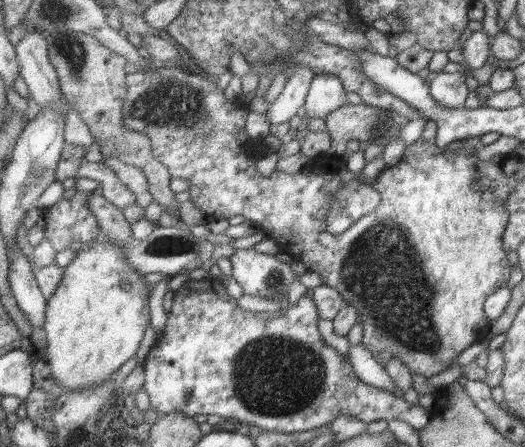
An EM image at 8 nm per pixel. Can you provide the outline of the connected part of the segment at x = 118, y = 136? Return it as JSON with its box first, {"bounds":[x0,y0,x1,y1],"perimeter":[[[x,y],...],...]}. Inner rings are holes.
{"bounds":[45,30,178,216],"perimeter":[[[72,30],[52,32],[52,34],[46,36],[45,40],[47,42],[48,58],[56,71],[59,89],[64,96],[64,100],[66,102],[70,101],[76,106],[78,118],[87,124],[90,134],[100,146],[102,156],[117,158],[120,162],[135,166],[138,170],[141,170],[146,177],[147,189],[151,194],[153,205],[158,209],[164,208],[171,216],[178,216],[178,203],[174,201],[175,194],[168,188],[168,180],[170,180],[171,176],[168,169],[150,154],[149,138],[140,132],[125,128],[121,123],[122,102],[126,98],[126,73],[124,73],[124,66],[127,64],[126,59],[112,53],[108,48],[100,45],[92,36],[87,36],[82,32],[72,32]]]}

